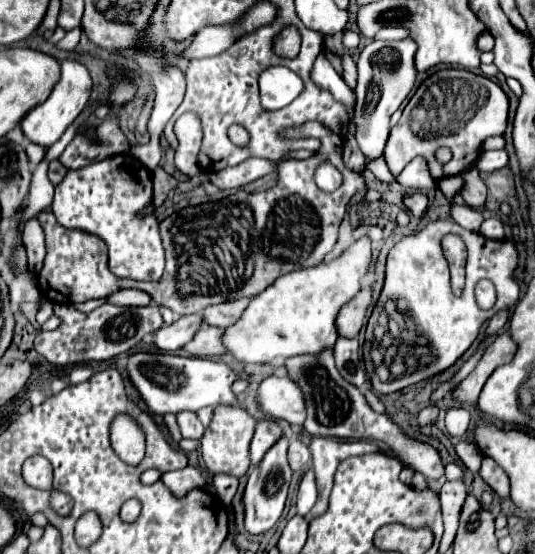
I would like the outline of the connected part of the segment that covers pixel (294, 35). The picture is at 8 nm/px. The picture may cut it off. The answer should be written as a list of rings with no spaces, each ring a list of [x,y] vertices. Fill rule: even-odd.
[[[287,28],[275,38],[275,54],[295,58],[299,54],[299,44],[301,44],[299,32],[295,28]]]

